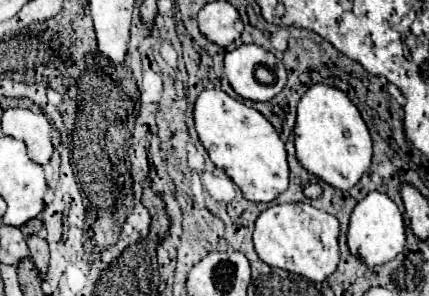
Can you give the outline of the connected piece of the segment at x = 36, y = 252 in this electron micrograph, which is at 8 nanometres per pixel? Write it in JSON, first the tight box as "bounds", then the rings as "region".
{"bounds":[28,235,50,275],"region":[[[30,235],[28,239],[28,247],[30,247],[30,259],[34,261],[34,265],[38,267],[38,271],[42,275],[46,275],[48,271],[48,261],[50,261],[50,251],[48,251],[48,241],[38,237],[38,235]]]}

